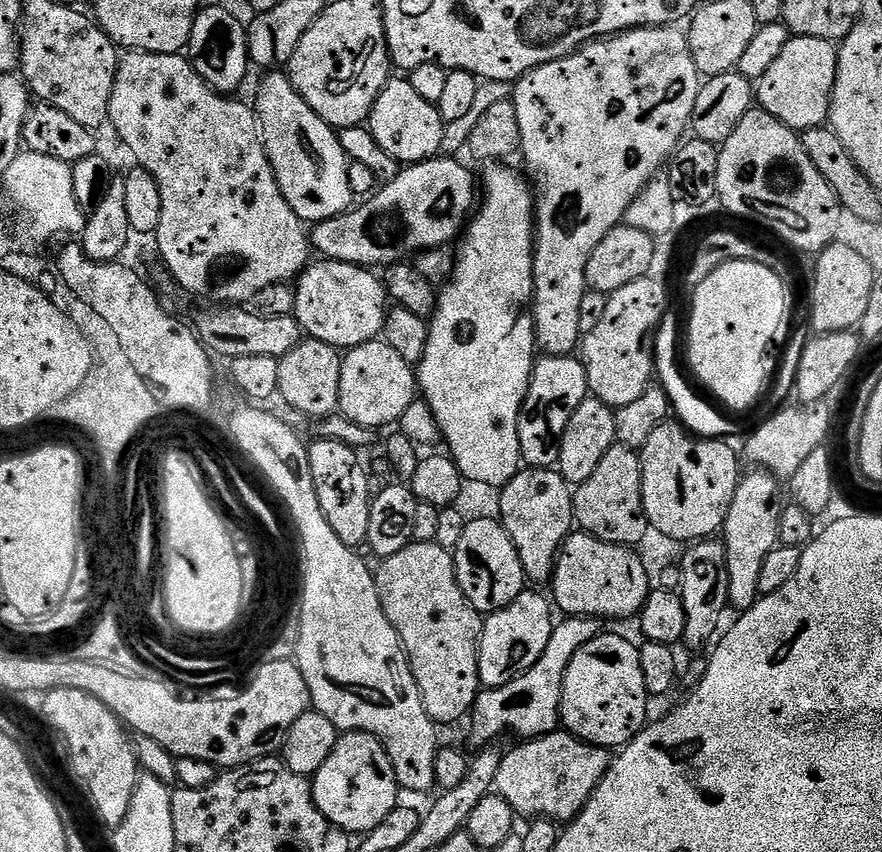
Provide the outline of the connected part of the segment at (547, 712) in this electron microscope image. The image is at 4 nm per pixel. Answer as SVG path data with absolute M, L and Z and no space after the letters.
M570 616L561 621L561 624L559 621L553 627L550 642L546 642L546 650L542 650L542 658L538 658L530 670L506 682L506 686L484 688L476 697L474 716L480 719L472 724L472 740L476 746L491 745L507 732L512 736L520 736L516 738L525 741L557 731L566 666L570 666L570 658L574 658L574 654L578 654L586 642L602 632L601 621L595 616Z

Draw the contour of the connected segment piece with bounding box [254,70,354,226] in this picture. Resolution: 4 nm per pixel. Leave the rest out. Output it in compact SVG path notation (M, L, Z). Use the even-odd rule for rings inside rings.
M272 70L256 92L254 107L260 121L260 135L270 158L278 190L290 202L298 218L315 226L340 216L353 207L354 197L348 177L348 155L342 150L337 129L332 128L294 90L292 79L283 71Z

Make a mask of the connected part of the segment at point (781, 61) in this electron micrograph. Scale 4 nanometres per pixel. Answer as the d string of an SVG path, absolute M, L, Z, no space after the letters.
M792 36L782 46L782 54L774 58L774 63L770 65L770 70L758 81L754 88L754 96L759 107L770 113L778 122L782 122L787 128L792 128L796 133L806 131L808 128L819 128L828 119L830 102L832 101L832 91L836 81L836 57L838 48L833 41L822 38L806 38L805 36Z

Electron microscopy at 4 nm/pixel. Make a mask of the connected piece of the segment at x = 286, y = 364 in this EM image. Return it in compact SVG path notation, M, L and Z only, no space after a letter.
M311 338L301 339L290 354L279 360L278 396L296 412L304 416L323 418L333 415L340 406L340 361L341 353L326 342Z

